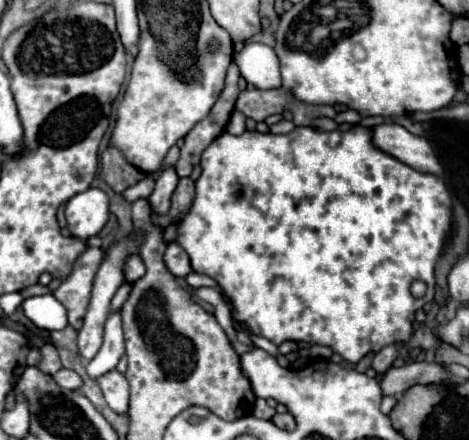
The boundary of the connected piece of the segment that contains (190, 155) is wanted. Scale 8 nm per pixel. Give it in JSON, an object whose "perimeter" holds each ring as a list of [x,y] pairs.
{"perimeter":[[[231,63],[229,71],[227,71],[227,79],[225,79],[225,89],[221,93],[221,97],[215,101],[215,105],[211,107],[209,115],[199,121],[185,137],[183,145],[181,145],[181,157],[177,161],[177,175],[179,177],[189,177],[193,165],[199,163],[201,153],[211,145],[211,141],[215,137],[219,137],[225,131],[225,125],[235,109],[235,101],[239,95],[239,69],[235,63]]]}

